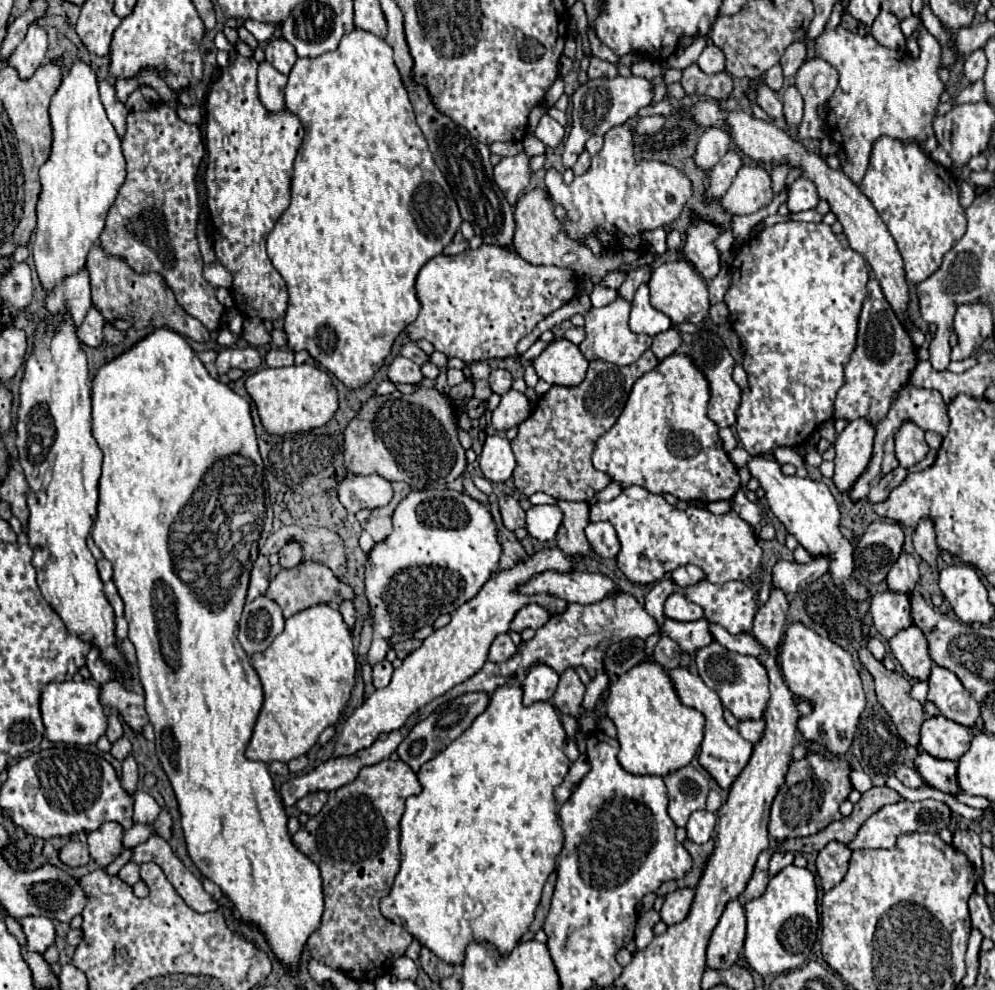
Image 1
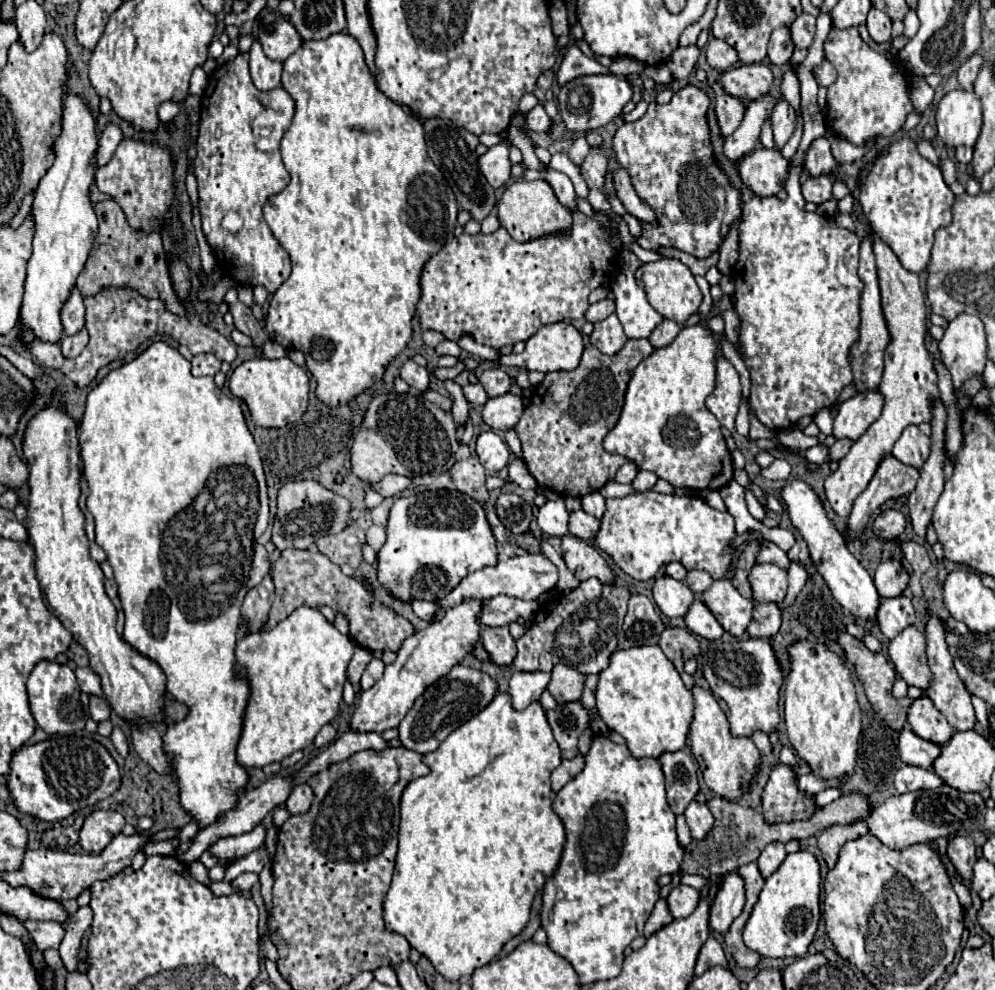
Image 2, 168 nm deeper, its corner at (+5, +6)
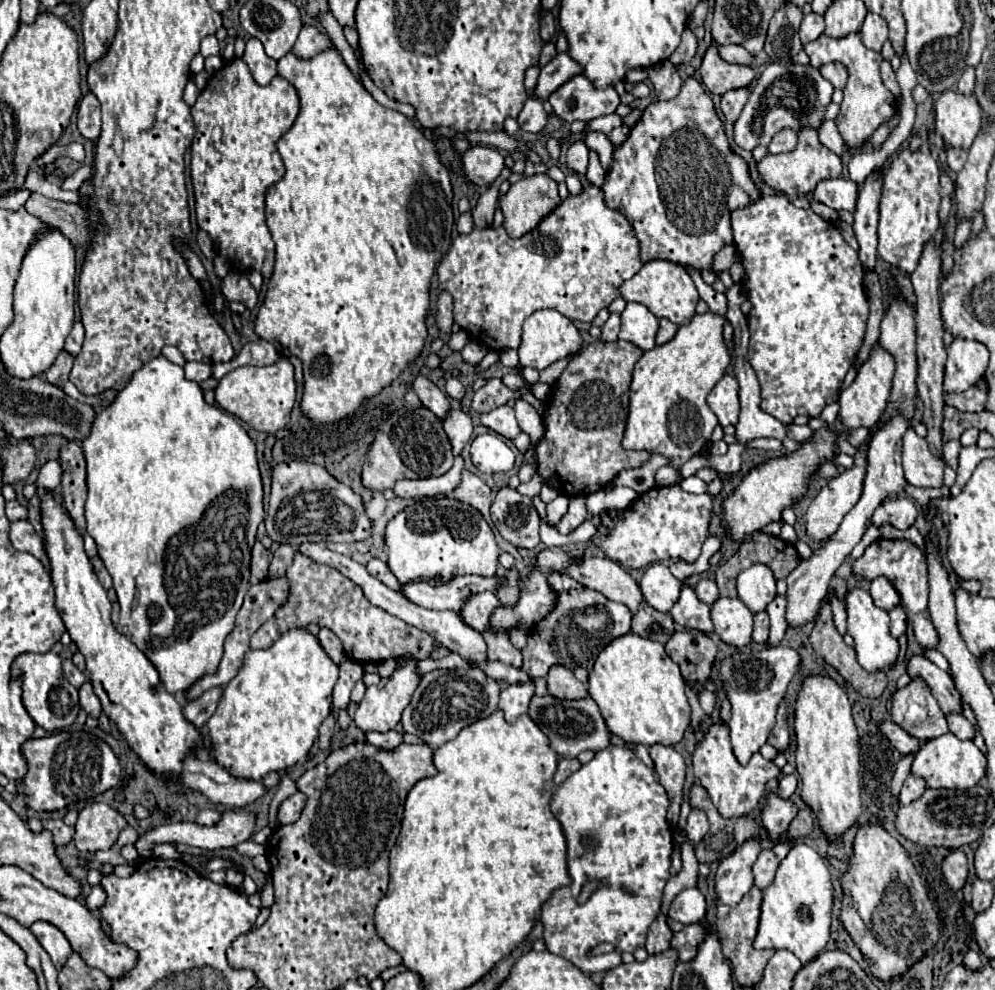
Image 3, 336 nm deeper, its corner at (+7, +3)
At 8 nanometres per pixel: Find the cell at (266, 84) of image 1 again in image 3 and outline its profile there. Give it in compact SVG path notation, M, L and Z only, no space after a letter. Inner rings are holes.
M252 37L246 43L242 61L246 61L246 65L258 85L268 85L272 81L272 77L276 75L276 61L266 55L262 43L256 37Z

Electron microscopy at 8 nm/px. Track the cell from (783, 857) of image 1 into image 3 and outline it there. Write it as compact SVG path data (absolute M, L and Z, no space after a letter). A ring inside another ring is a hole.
M762 851L754 863L754 885L758 889L766 889L774 881L774 873L778 869L778 859L772 851Z

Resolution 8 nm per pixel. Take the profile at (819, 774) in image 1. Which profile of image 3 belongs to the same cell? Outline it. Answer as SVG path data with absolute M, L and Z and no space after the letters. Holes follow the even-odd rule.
M776 793L768 795L766 809L762 811L762 827L772 843L786 843L786 831L796 813L798 807L790 799L780 799Z

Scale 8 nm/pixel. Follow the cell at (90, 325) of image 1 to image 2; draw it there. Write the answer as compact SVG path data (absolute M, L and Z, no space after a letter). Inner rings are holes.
M86 328L76 332L74 336L64 336L62 342L60 342L62 356L64 358L76 358L84 350L86 344L88 344L88 330Z

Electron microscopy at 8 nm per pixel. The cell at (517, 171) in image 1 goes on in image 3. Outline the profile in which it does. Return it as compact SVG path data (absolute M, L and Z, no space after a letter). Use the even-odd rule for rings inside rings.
M472 145L462 155L466 177L478 187L490 187L504 169L504 157L498 149L488 145Z

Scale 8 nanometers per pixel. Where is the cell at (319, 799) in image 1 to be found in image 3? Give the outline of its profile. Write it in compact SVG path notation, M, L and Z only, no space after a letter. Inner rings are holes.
M296 791L292 797L288 797L286 801L282 801L282 805L280 805L280 809L278 809L278 817L276 817L278 823L280 823L280 825L294 823L294 821L300 817L304 805L306 805L306 795L300 793L300 791Z

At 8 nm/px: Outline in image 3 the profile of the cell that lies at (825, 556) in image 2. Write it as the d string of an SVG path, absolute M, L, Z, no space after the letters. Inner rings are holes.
M860 587L848 591L848 595L844 597L844 603L846 603L846 611L848 611L848 633L854 639L856 659L858 659L860 667L870 671L870 673L892 669L896 665L896 659L898 659L900 643L898 643L898 639L894 639L890 635L890 625L888 625L890 617L888 617L888 613L874 607L870 593L860 589Z

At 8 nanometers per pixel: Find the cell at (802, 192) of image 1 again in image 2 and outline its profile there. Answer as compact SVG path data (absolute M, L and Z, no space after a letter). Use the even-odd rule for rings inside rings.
M808 176L800 190L802 190L802 196L806 202L814 202L814 204L822 204L826 200L832 198L832 184L834 180L830 176Z

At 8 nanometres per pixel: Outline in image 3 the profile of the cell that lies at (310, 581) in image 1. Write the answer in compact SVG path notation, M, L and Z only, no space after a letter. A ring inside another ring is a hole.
M296 553L294 563L290 565L290 569L286 571L288 583L290 583L290 597L288 601L274 613L272 619L268 619L250 639L250 647L252 649L268 649L282 633L290 631L290 629L300 629L306 627L308 623L316 623L318 627L328 627L344 645L344 653L358 663L380 663L392 657L414 657L414 659L428 659L432 655L432 651L436 649L436 639L432 635L428 635L426 631L416 629L414 625L404 623L402 619L374 607L362 593L362 589L358 589L358 585L354 585L348 577L344 577L342 573L338 573L334 567L328 565L320 565L316 561L310 561L310 557L304 557L300 553Z

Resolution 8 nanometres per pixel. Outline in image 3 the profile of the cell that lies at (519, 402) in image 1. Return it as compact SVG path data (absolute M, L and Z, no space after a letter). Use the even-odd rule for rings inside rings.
M502 405L490 413L482 413L480 421L484 427L496 431L498 435L502 435L506 439L514 439L522 431L514 417L514 409L510 405Z

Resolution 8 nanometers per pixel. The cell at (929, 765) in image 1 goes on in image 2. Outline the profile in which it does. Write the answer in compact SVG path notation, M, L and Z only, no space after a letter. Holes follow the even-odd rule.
M904 728L900 732L898 752L900 752L900 758L904 764L912 764L912 766L920 766L920 768L930 770L932 762L940 756L940 746L934 742L922 740L912 730Z

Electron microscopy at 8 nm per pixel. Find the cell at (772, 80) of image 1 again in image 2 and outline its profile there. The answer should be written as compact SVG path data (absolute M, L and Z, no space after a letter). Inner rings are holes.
M778 28L770 36L768 44L768 58L776 66L784 66L790 62L790 56L794 52L794 44L790 40L790 30L788 28Z

